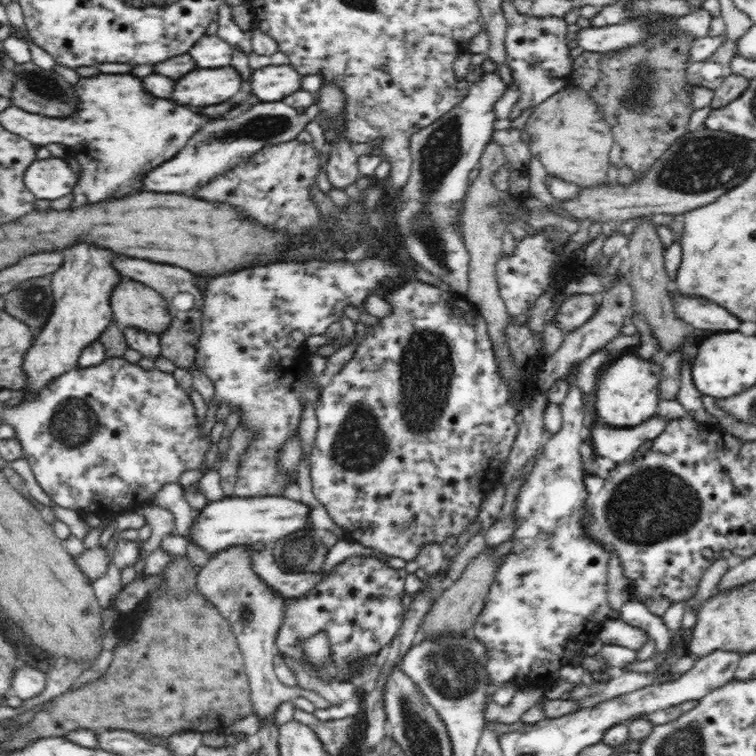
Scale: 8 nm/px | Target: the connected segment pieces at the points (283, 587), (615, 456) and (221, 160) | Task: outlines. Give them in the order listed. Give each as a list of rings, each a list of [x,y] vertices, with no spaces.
[[[258,547],[250,555],[251,569],[268,588],[284,596],[286,600],[309,593],[328,574],[321,571],[290,573],[283,570],[275,561],[270,547]]]
[[[656,414],[647,422],[639,426],[612,428],[598,424],[588,434],[592,434],[593,452],[598,457],[609,458],[614,463],[631,462],[634,460],[634,453],[646,441],[654,441],[663,434],[670,420],[660,418]]]
[[[258,102],[250,110],[231,112],[229,116],[208,121],[186,143],[186,146],[170,160],[162,162],[160,166],[152,168],[144,178],[144,190],[148,192],[170,192],[170,194],[187,195],[193,197],[196,188],[206,186],[206,182],[222,176],[238,162],[246,160],[248,156],[260,152],[264,146],[276,146],[282,142],[296,140],[300,132],[306,130],[306,124],[316,119],[319,112],[317,103],[304,110],[297,110],[288,106],[286,102]]]

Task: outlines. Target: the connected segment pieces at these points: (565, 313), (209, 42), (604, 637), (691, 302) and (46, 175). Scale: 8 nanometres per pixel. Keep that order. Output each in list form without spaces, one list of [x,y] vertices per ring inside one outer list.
[[[583,293],[569,295],[564,302],[560,302],[553,323],[564,333],[576,330],[596,314],[598,306],[599,302],[594,295]]]
[[[206,34],[188,52],[200,68],[220,68],[232,63],[233,47],[217,34]]]
[[[620,617],[604,620],[598,636],[604,644],[624,646],[632,650],[640,650],[649,634],[640,628],[626,624]]]
[[[674,288],[670,293],[675,315],[693,329],[734,332],[740,328],[740,320],[722,306],[704,298],[684,295]]]
[[[51,156],[36,158],[24,172],[24,183],[36,199],[51,201],[73,194],[77,176],[67,160]]]

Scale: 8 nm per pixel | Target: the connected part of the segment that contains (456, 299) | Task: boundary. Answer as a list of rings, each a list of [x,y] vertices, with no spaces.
[[[412,276],[384,288],[380,295],[384,301],[392,305],[392,312],[384,318],[378,318],[378,324],[366,326],[365,337],[360,339],[353,357],[321,391],[319,402],[315,406],[319,428],[309,459],[310,476],[314,496],[324,505],[334,523],[344,530],[350,540],[374,548],[387,556],[397,556],[410,562],[416,561],[416,556],[424,546],[431,543],[445,544],[449,537],[458,538],[472,520],[478,517],[482,500],[497,495],[498,481],[519,432],[519,425],[515,422],[519,410],[513,404],[515,392],[512,385],[508,385],[500,373],[498,359],[490,343],[486,319],[480,315],[470,300],[444,287],[426,284]]]

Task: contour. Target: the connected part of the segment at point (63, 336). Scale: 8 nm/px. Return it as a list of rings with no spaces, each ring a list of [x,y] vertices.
[[[86,242],[76,243],[63,248],[60,252],[63,256],[62,266],[51,274],[51,287],[54,297],[52,314],[50,314],[48,322],[42,326],[42,330],[34,333],[32,346],[24,354],[24,362],[22,362],[22,369],[26,373],[26,386],[24,388],[27,390],[27,400],[34,398],[34,395],[38,394],[40,390],[44,390],[48,383],[56,380],[62,373],[77,368],[82,350],[96,341],[102,332],[108,328],[108,325],[115,320],[112,307],[110,307],[110,294],[122,280],[120,273],[112,265],[115,252]]]

